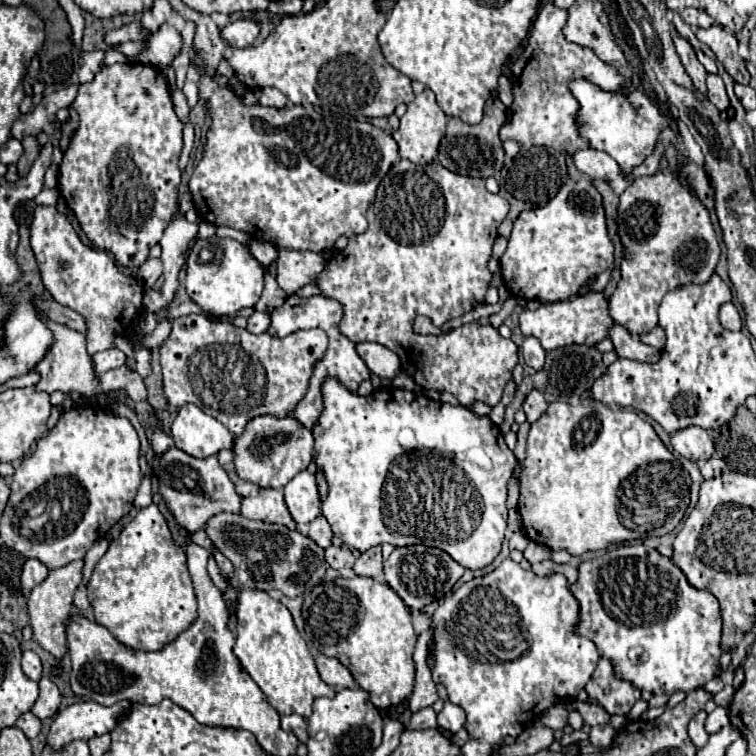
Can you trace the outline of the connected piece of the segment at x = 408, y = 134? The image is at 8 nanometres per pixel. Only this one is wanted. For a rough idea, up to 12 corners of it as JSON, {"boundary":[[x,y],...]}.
{"boundary":[[426,87],[400,119],[400,157],[430,163],[446,115]]}

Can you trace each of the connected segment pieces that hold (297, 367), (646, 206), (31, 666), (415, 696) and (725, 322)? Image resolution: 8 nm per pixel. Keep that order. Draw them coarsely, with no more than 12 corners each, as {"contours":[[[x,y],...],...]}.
{"contours":[[[178,317],[164,397],[238,437],[284,419],[326,353],[318,329],[252,335]],[[674,173],[634,179],[608,313],[638,339],[668,291],[710,281],[708,207]],[[32,651],[22,655],[22,671],[32,679],[40,681],[42,663]],[[432,623],[418,637],[413,653],[416,681],[408,703],[411,711],[438,699],[430,667],[428,645]],[[734,303],[720,307],[724,329],[740,331],[742,319]]]}

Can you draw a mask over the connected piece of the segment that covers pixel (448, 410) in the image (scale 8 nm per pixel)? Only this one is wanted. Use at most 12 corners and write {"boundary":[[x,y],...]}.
{"boundary":[[322,385],[322,515],[360,553],[502,549],[488,417]]}

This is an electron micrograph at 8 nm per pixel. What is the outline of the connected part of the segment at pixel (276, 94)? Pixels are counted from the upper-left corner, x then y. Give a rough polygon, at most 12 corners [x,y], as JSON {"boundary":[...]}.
{"boundary":[[274,87],[262,89],[258,103],[264,107],[284,109],[286,99]]}

